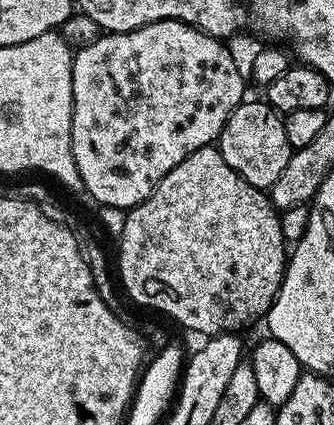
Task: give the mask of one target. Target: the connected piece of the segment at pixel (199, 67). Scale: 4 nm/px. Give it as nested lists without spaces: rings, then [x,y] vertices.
[[[163,19],[162,21],[154,21],[150,25],[142,25],[142,29],[134,29],[133,31],[127,31],[126,33],[104,33],[101,34],[100,38],[95,39],[90,45],[79,48],[73,54],[72,57],[72,152],[74,153],[74,165],[78,165],[78,173],[82,177],[82,185],[84,186],[84,191],[86,195],[96,202],[96,205],[100,207],[118,207],[121,209],[131,209],[137,207],[142,201],[146,201],[146,197],[150,197],[152,190],[159,185],[162,181],[162,177],[166,177],[166,173],[170,173],[170,169],[174,169],[174,165],[178,165],[186,157],[190,157],[190,153],[194,153],[198,149],[207,147],[209,145],[215,144],[220,138],[222,129],[226,125],[226,121],[230,117],[230,113],[234,113],[234,109],[240,103],[245,102],[246,95],[244,95],[244,79],[246,83],[246,75],[240,72],[240,67],[236,64],[236,59],[234,56],[228,52],[229,44],[227,42],[210,37],[205,33],[205,31],[199,31],[194,29],[190,25],[186,25],[182,21],[177,19]]]

